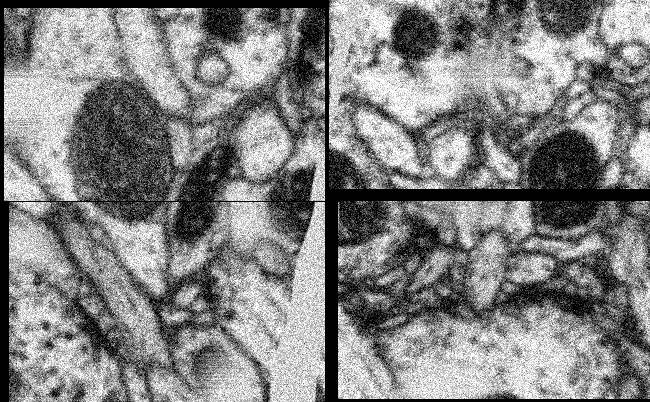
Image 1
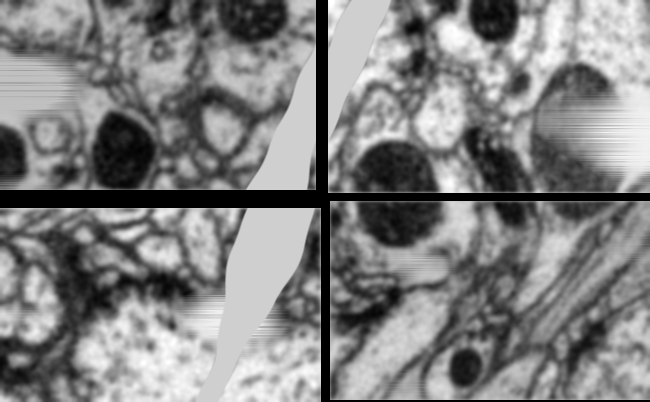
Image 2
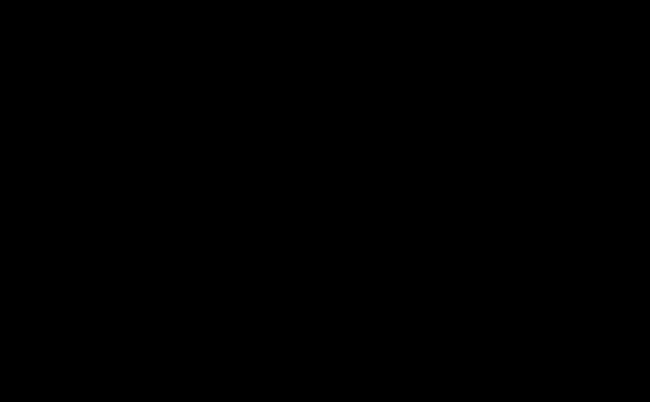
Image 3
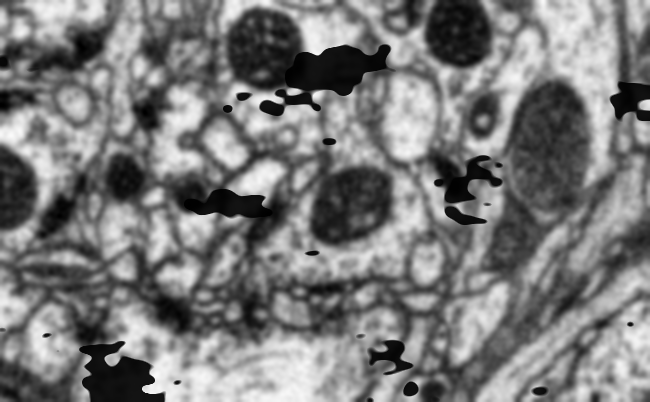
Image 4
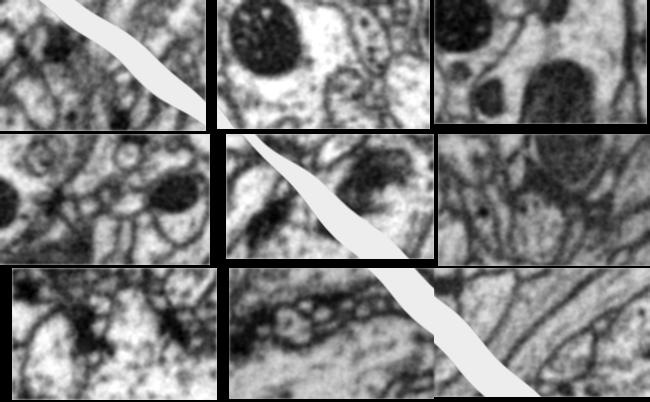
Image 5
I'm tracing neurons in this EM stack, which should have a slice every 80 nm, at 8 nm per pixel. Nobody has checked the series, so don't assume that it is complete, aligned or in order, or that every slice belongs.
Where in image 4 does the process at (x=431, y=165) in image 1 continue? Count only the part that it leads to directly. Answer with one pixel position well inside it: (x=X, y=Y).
(x=220, y=139)

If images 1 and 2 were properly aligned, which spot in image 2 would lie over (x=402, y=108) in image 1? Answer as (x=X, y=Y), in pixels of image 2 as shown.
(x=267, y=85)

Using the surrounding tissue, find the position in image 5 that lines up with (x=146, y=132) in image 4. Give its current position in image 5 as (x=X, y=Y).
(x=126, y=144)

